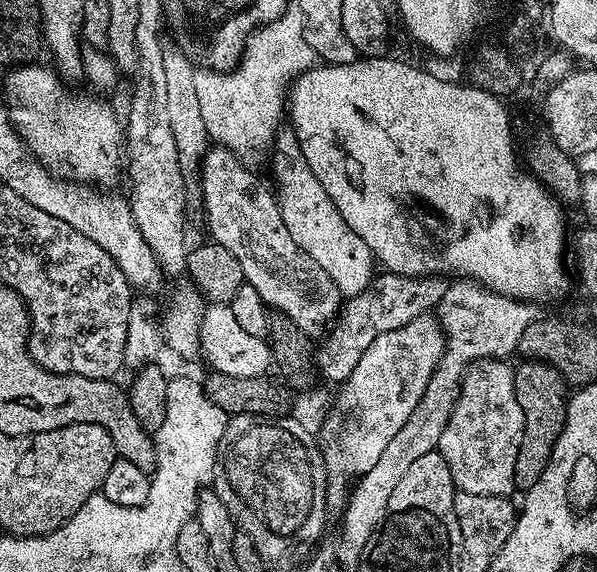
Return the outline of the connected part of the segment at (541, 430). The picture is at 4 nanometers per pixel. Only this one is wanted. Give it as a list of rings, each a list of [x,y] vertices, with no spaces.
[[[530,360],[520,363],[520,366],[514,367],[513,388],[517,392],[517,404],[521,404],[521,412],[525,412],[525,428],[521,448],[517,452],[515,488],[516,491],[526,492],[533,488],[533,484],[537,484],[537,480],[541,480],[541,472],[545,472],[553,448],[561,436],[567,415],[569,387],[557,372],[557,368],[549,364]]]

